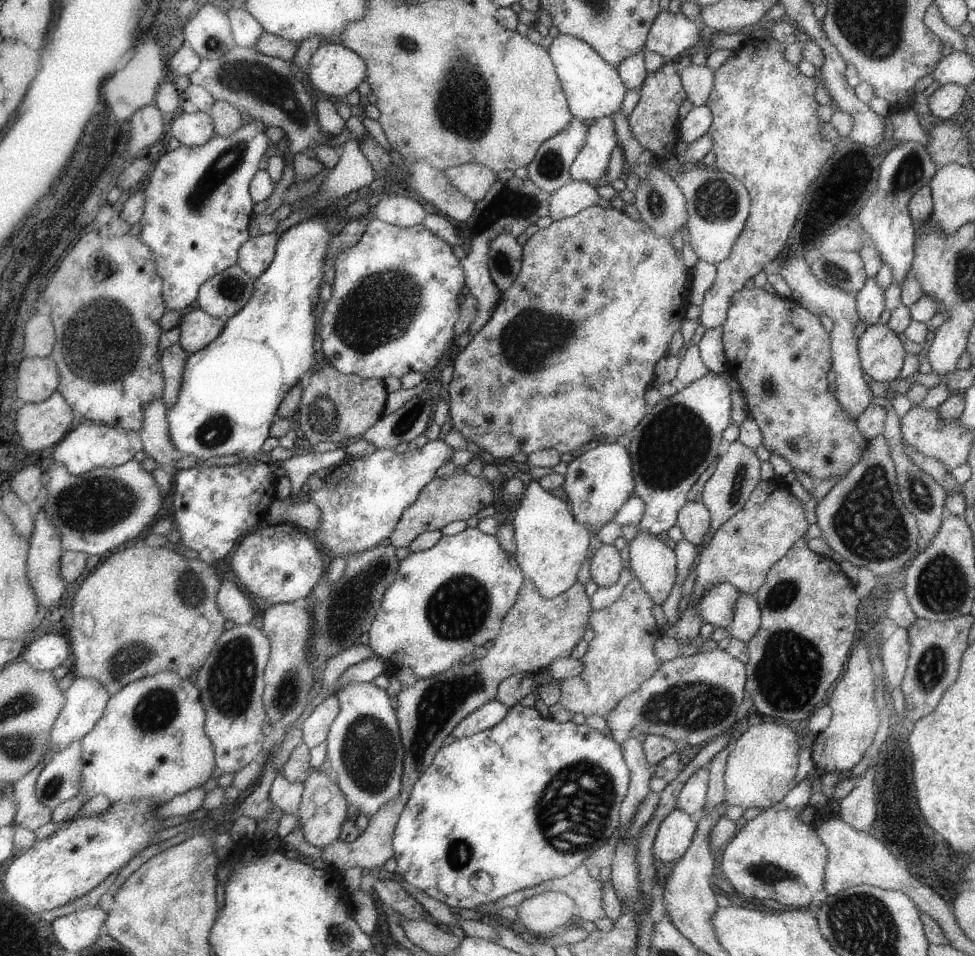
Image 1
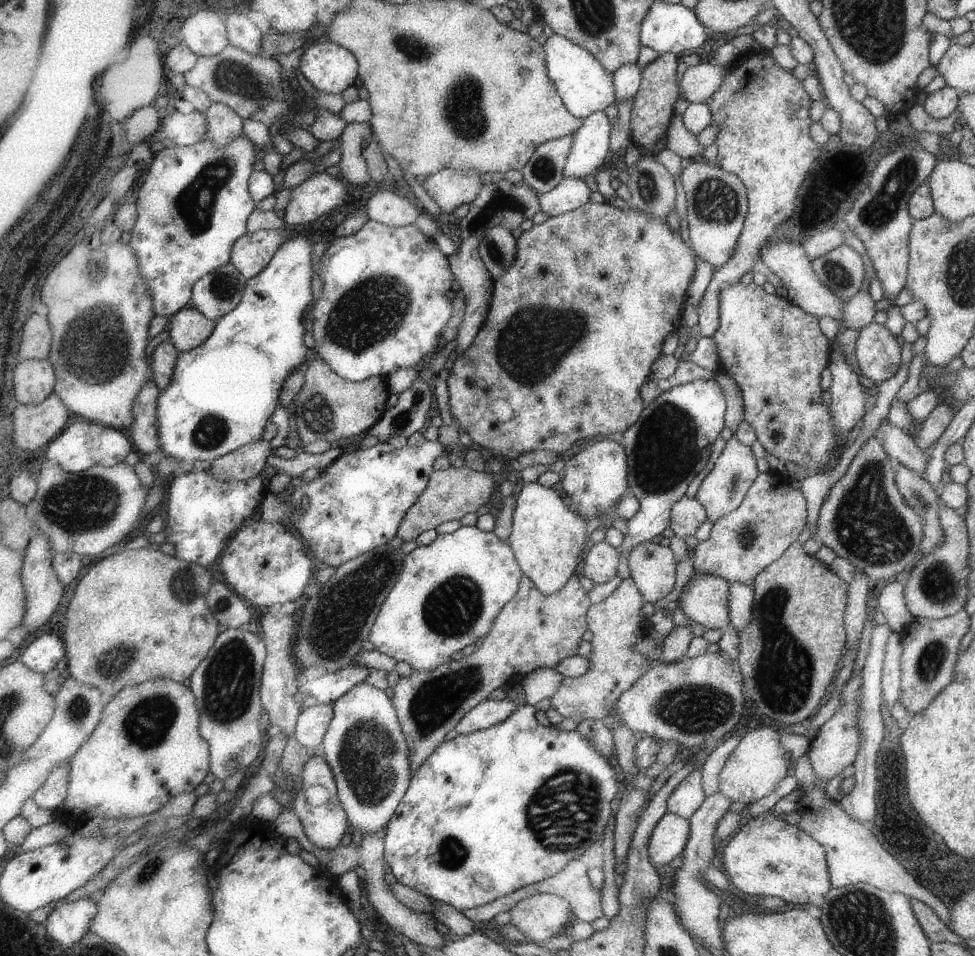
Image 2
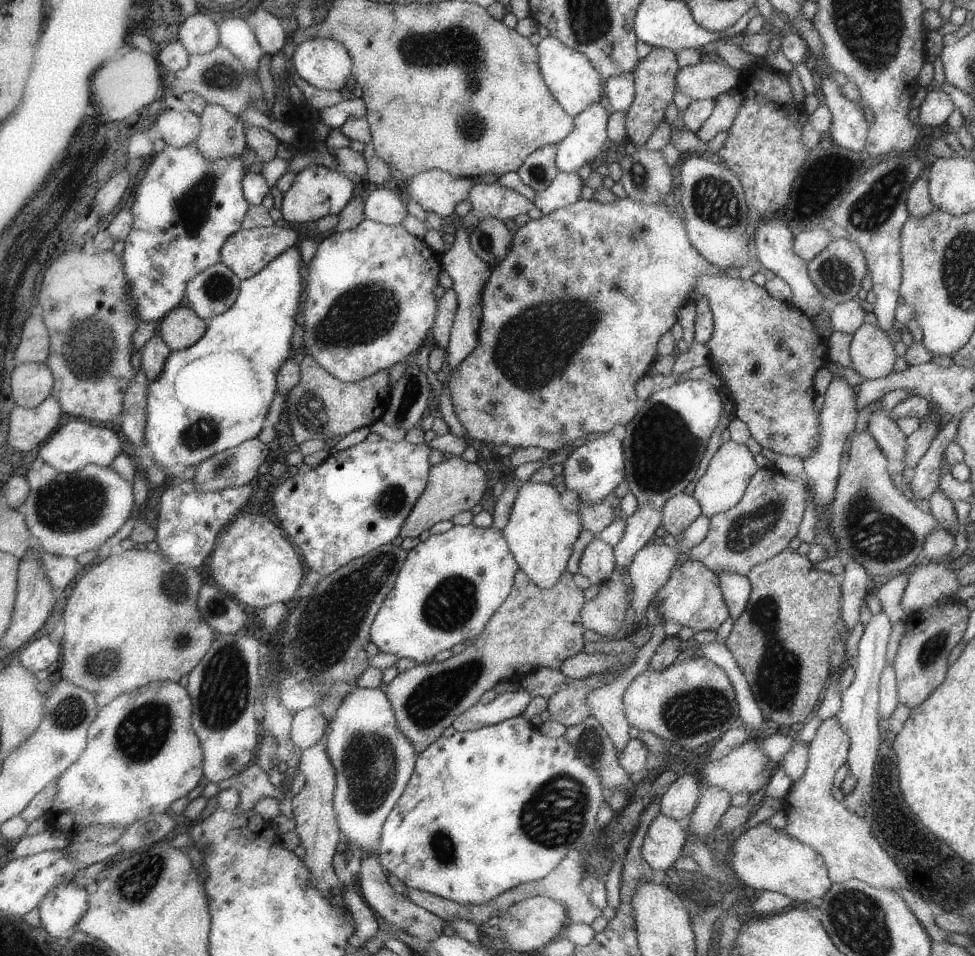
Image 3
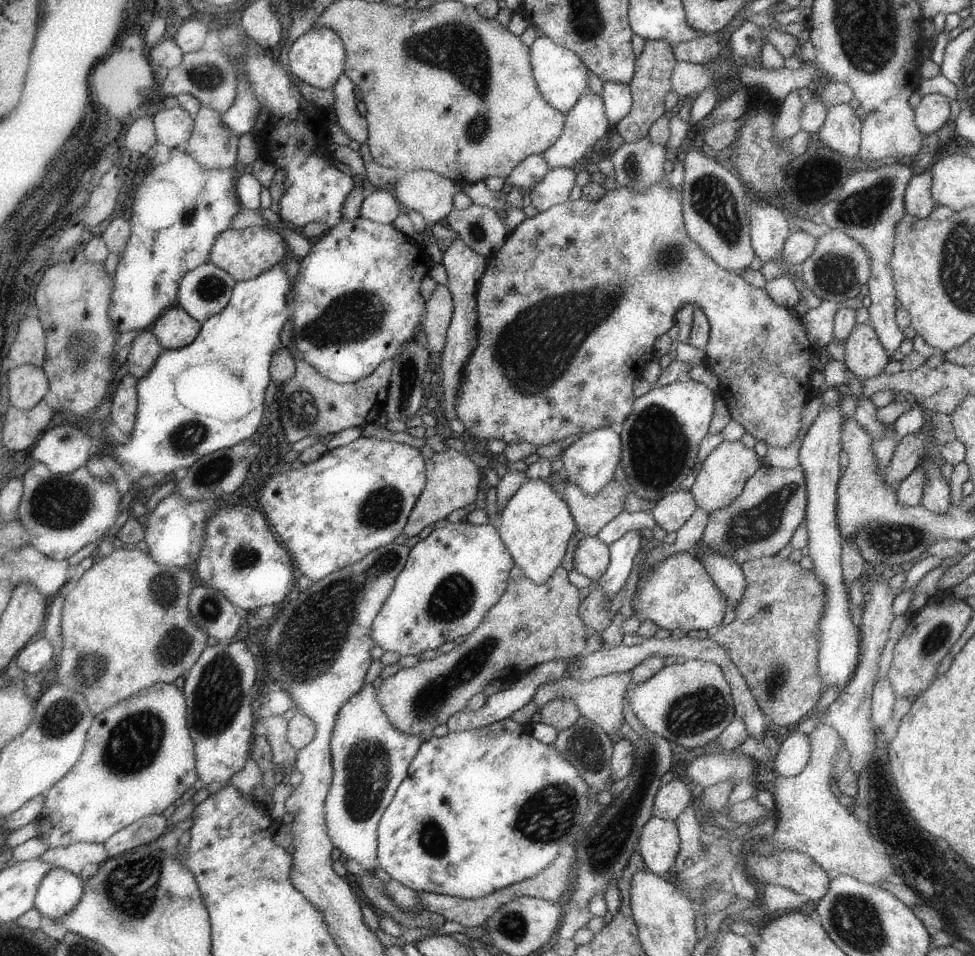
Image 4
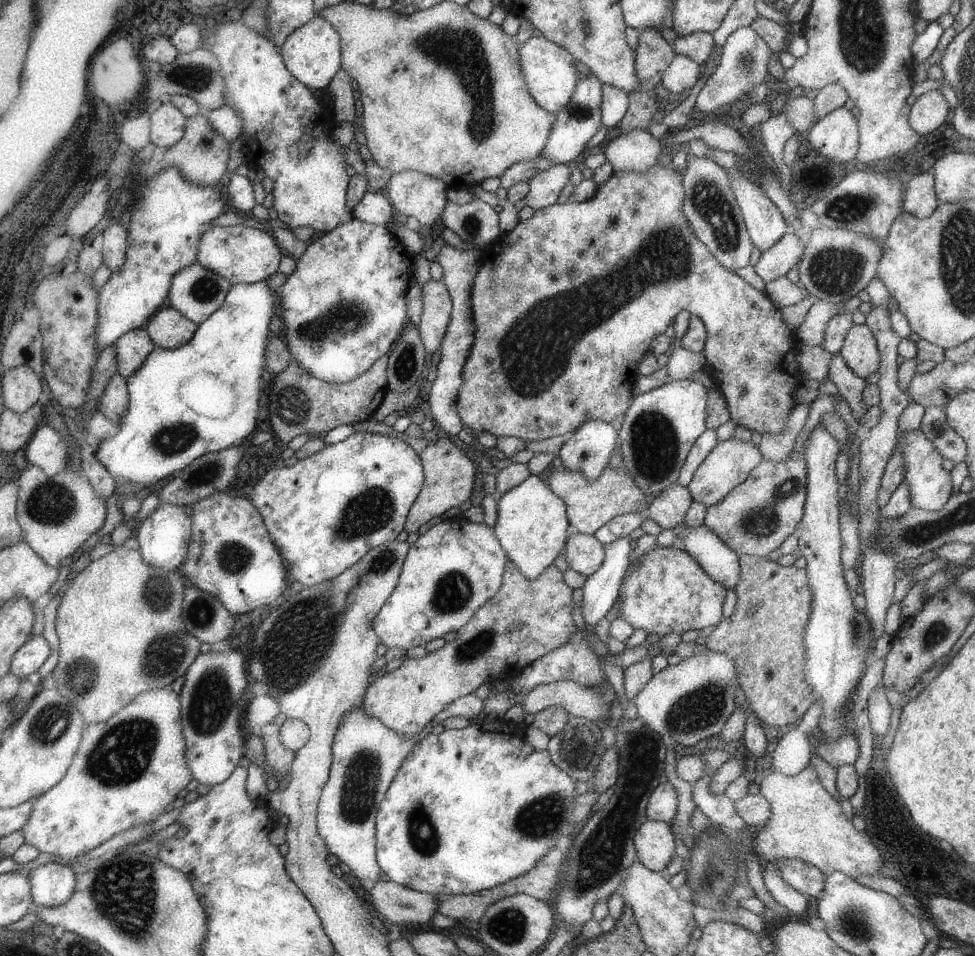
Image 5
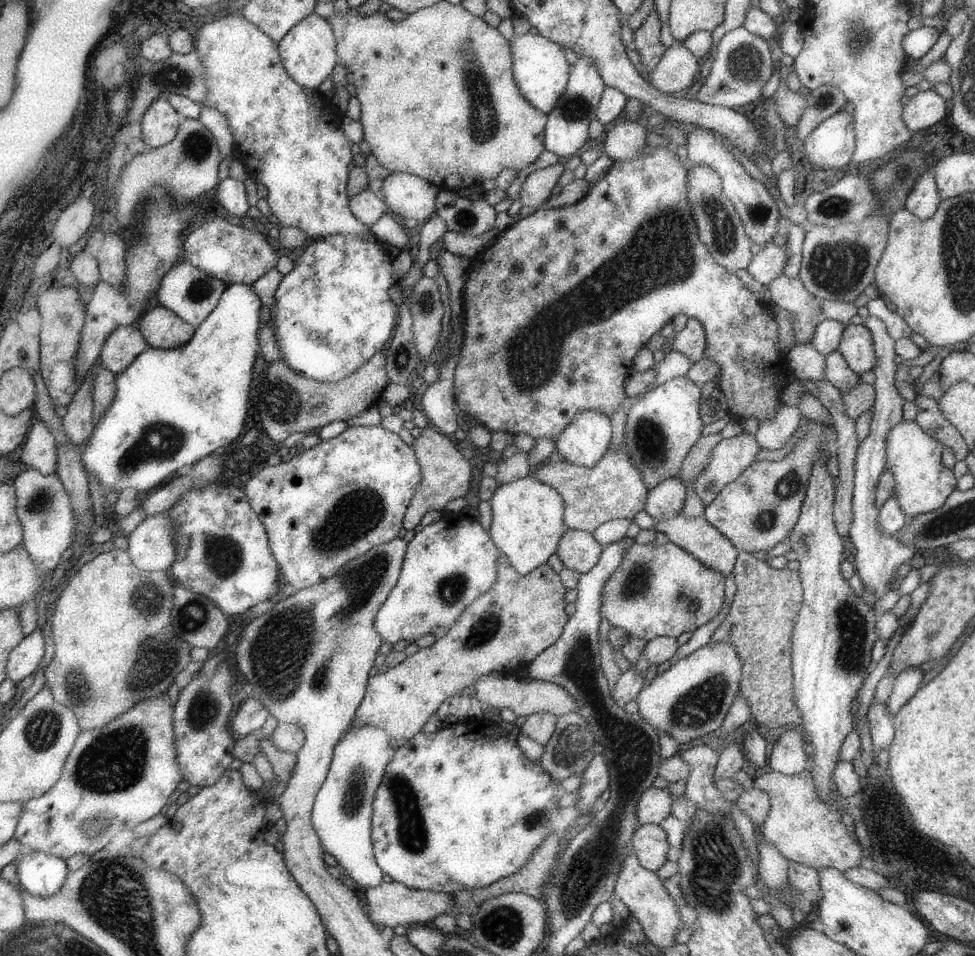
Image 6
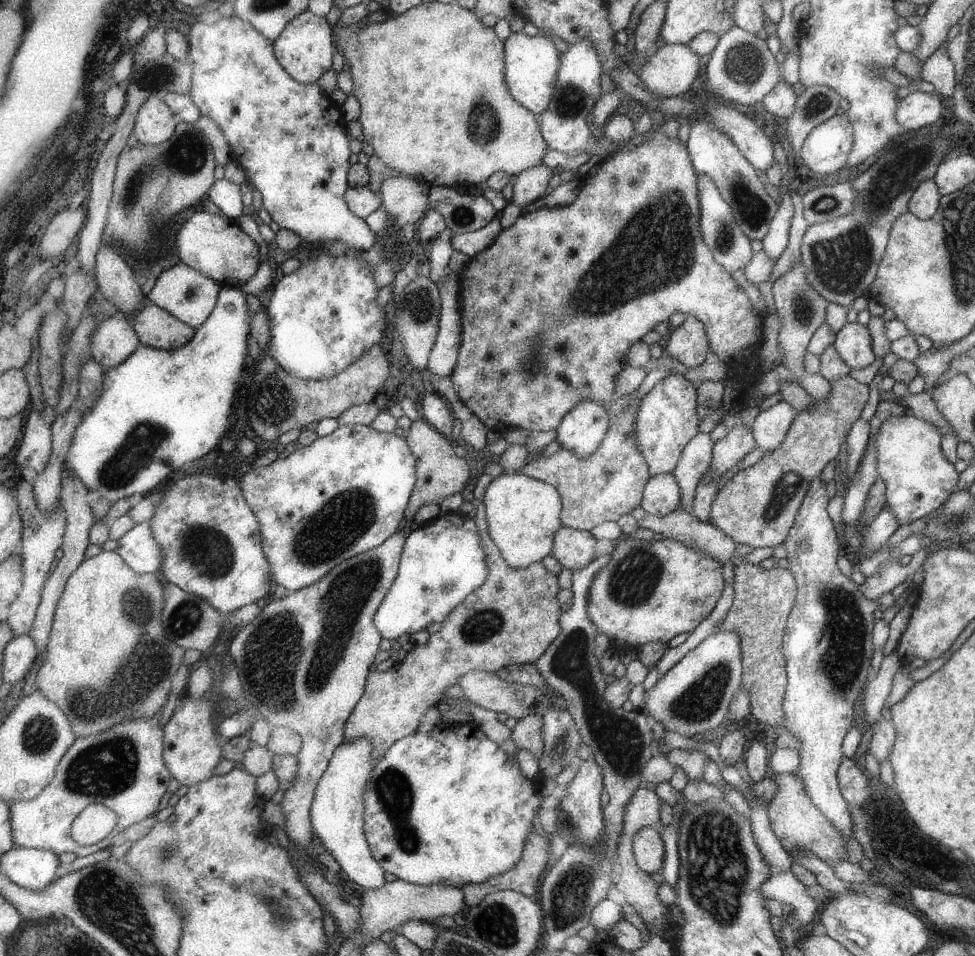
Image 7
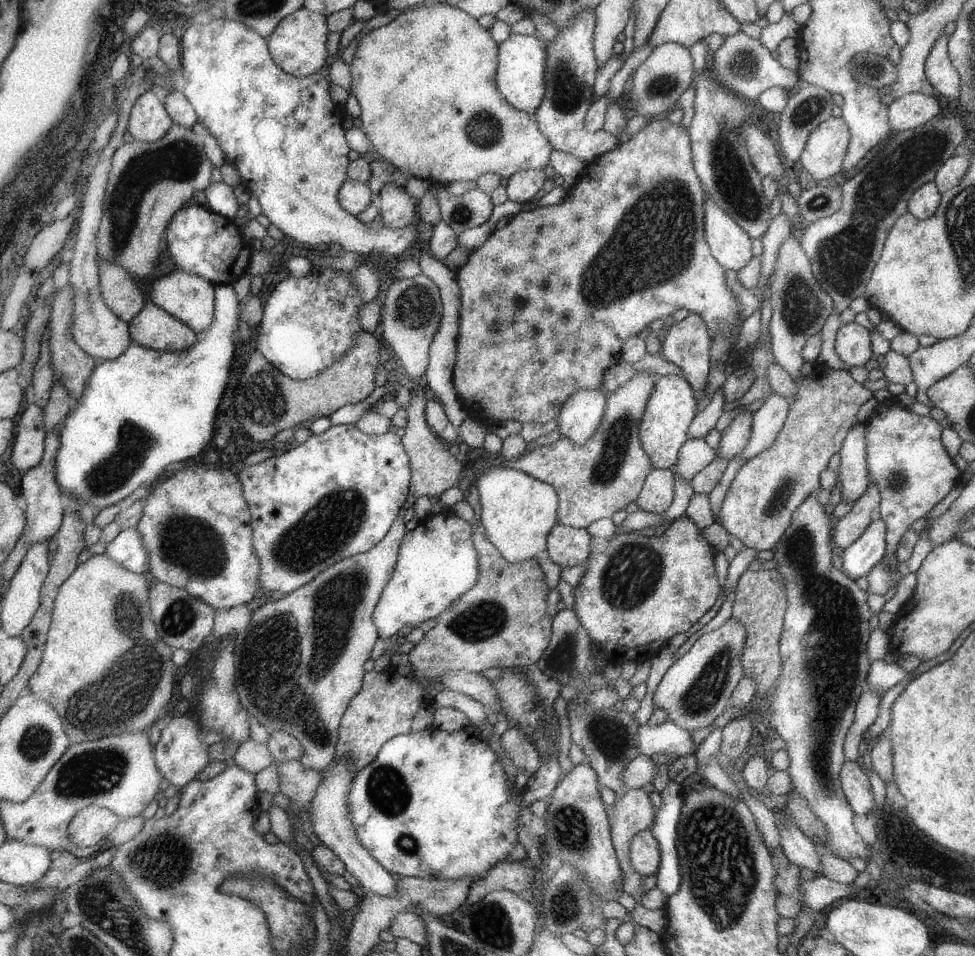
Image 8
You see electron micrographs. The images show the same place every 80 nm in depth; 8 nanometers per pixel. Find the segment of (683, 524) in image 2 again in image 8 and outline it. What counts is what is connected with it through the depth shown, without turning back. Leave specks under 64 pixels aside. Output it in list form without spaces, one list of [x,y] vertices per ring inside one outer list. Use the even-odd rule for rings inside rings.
[[[651,469],[634,500],[636,506],[654,515],[663,514],[674,497],[674,477],[671,469]]]

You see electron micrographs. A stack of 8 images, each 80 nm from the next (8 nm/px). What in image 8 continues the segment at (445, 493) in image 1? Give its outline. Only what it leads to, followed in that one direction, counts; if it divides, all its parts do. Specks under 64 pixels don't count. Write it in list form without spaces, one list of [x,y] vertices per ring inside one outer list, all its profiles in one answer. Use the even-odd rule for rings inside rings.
[[[423,388],[417,396],[411,396],[411,404],[408,408],[408,425],[405,428],[405,435],[402,437],[402,441],[410,456],[413,471],[410,488],[412,502],[422,496],[431,500],[439,499],[440,494],[444,490],[456,486],[457,480],[459,480],[459,472],[461,472],[461,468],[463,468],[463,466],[453,458],[453,455],[449,454],[445,444],[439,442],[440,438],[431,428],[431,425],[427,420],[427,401],[428,400],[425,400]]]

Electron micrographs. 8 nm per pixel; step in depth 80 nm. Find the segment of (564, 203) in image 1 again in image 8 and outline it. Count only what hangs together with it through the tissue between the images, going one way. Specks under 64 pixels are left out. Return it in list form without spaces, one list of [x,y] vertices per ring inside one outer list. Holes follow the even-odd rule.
[[[527,169],[508,176],[505,192],[507,199],[519,204],[529,204],[545,182],[543,169]]]

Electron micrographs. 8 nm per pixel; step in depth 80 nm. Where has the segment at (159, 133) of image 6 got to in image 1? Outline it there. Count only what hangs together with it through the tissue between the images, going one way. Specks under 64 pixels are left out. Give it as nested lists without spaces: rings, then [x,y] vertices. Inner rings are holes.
[[[204,111],[173,117],[169,126],[169,137],[185,146],[202,146],[215,137],[214,120]]]

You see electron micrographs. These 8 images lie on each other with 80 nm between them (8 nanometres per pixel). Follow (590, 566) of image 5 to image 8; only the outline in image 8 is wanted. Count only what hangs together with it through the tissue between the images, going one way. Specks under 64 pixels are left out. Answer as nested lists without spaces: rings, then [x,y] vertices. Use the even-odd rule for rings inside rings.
[[[557,522],[546,536],[546,552],[561,568],[585,563],[590,556],[592,536],[586,529],[576,529]]]

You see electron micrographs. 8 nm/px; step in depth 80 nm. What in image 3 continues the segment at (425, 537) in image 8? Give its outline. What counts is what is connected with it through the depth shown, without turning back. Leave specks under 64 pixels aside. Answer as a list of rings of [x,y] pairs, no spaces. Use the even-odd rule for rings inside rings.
[[[471,523],[468,525],[453,525],[446,532],[433,531],[430,537],[424,541],[415,543],[409,550],[410,554],[407,557],[406,563],[403,565],[402,571],[399,573],[398,582],[395,585],[393,591],[386,598],[386,602],[383,603],[381,610],[378,612],[371,629],[371,640],[382,652],[387,652],[395,655],[399,660],[410,658],[419,665],[427,665],[433,662],[433,658],[439,654],[442,650],[447,650],[457,644],[457,642],[463,642],[471,636],[477,636],[483,630],[485,622],[491,619],[494,612],[502,606],[503,602],[508,598],[513,586],[515,572],[519,570],[518,563],[514,559],[509,545],[506,543],[505,537],[500,530],[496,528],[487,527],[479,528],[473,526]]]

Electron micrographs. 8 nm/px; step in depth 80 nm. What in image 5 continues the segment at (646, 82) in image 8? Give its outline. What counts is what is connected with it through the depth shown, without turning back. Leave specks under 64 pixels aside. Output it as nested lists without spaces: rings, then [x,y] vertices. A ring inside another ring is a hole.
[[[675,55],[670,66],[663,72],[660,84],[672,95],[689,89],[701,77],[702,66],[687,55]]]

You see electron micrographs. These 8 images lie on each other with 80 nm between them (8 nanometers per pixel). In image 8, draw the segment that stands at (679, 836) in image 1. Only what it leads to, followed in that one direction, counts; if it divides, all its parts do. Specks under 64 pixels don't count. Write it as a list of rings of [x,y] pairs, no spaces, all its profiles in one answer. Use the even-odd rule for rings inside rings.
[[[643,829],[630,840],[630,863],[642,877],[655,875],[661,862],[661,850],[651,829]]]

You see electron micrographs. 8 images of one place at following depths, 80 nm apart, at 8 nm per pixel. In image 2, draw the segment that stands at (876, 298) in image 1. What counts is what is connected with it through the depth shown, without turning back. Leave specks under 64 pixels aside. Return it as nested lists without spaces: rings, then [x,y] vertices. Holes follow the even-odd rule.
[[[868,290],[856,292],[850,299],[845,301],[842,308],[841,328],[862,329],[871,323],[871,318],[875,314],[875,301],[871,299]]]

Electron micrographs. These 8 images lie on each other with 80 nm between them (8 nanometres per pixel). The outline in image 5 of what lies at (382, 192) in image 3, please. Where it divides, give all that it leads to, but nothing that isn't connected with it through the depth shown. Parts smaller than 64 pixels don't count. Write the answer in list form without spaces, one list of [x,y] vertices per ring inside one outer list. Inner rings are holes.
[[[367,191],[353,210],[355,218],[383,226],[393,220],[395,211],[389,196],[377,191]]]

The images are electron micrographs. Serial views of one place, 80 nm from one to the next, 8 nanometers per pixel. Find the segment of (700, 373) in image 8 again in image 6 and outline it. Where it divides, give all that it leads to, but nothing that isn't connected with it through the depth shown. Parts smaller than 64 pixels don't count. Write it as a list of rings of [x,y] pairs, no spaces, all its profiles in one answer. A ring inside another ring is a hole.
[[[693,317],[688,318],[685,326],[676,332],[671,349],[687,356],[692,360],[692,364],[703,358],[706,350],[706,333],[702,324]]]

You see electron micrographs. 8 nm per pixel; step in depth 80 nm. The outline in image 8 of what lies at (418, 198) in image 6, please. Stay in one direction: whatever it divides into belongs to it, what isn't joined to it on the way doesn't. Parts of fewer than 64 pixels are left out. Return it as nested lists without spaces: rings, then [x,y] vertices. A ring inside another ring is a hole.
[[[394,182],[387,183],[378,198],[383,225],[391,229],[411,225],[419,217],[418,202],[405,187]]]

